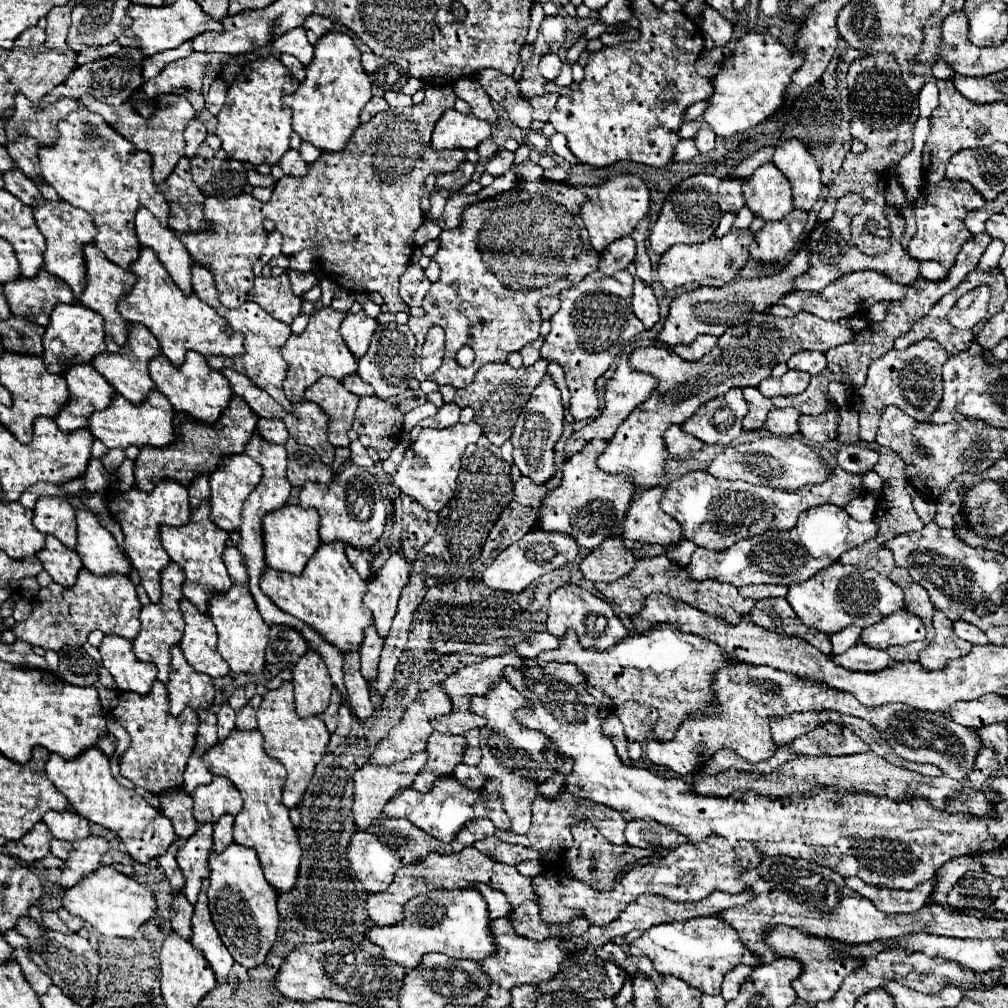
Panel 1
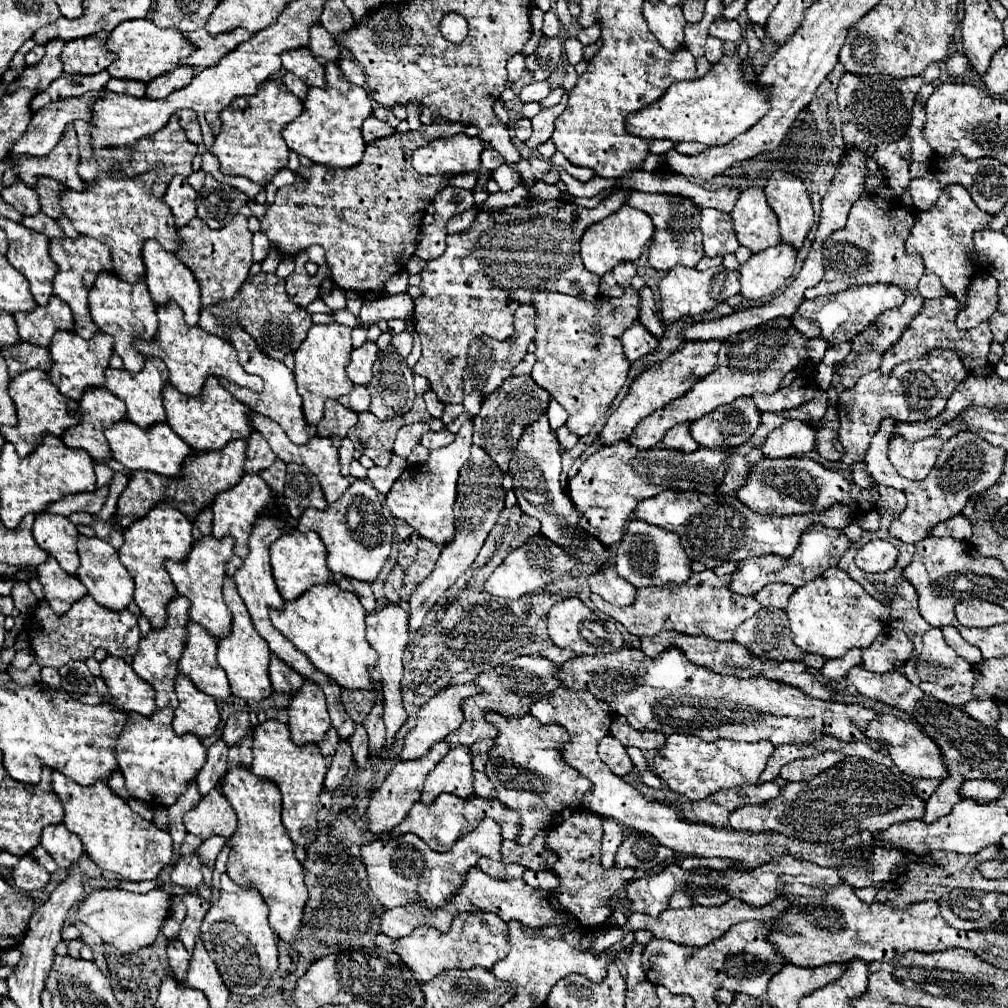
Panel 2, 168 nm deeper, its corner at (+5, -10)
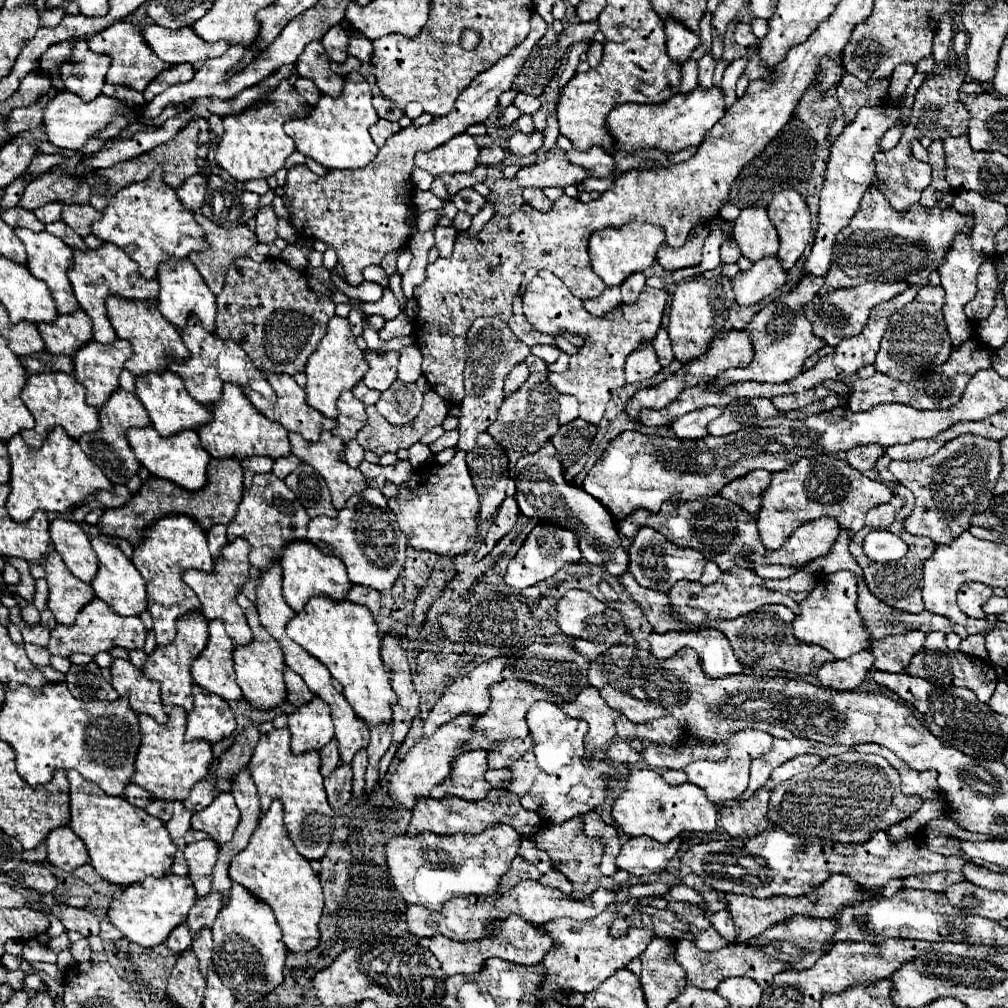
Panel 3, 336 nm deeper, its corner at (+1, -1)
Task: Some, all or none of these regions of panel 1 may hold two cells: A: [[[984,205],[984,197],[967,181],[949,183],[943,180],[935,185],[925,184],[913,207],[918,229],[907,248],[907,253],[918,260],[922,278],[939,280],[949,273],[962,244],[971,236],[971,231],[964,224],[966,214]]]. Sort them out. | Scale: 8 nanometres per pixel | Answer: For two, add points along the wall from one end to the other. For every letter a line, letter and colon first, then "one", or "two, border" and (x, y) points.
A: two, border (918, 261), (935, 261), (948, 270)

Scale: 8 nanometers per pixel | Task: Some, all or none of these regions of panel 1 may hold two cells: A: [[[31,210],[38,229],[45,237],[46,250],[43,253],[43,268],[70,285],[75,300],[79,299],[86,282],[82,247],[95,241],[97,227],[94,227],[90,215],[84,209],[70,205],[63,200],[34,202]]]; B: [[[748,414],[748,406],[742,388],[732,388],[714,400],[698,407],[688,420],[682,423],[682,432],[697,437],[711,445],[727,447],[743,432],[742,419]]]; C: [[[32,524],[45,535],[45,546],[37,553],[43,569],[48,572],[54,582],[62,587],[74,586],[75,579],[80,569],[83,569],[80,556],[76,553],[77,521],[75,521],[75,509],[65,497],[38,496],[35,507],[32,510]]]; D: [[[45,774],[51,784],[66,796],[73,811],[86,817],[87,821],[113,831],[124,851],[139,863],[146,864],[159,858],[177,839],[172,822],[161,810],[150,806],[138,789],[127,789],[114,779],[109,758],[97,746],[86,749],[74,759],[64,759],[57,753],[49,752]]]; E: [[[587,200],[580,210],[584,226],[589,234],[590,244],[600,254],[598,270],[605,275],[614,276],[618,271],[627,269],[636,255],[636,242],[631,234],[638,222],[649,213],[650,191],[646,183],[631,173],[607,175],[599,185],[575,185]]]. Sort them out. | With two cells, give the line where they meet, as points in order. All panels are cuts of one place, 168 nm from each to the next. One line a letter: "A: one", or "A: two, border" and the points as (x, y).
A: one
B: one
C: two, border (45, 536), (51, 534), (74, 550)
D: one
E: two, border (630, 236), (625, 235), (615, 239), (599, 253)

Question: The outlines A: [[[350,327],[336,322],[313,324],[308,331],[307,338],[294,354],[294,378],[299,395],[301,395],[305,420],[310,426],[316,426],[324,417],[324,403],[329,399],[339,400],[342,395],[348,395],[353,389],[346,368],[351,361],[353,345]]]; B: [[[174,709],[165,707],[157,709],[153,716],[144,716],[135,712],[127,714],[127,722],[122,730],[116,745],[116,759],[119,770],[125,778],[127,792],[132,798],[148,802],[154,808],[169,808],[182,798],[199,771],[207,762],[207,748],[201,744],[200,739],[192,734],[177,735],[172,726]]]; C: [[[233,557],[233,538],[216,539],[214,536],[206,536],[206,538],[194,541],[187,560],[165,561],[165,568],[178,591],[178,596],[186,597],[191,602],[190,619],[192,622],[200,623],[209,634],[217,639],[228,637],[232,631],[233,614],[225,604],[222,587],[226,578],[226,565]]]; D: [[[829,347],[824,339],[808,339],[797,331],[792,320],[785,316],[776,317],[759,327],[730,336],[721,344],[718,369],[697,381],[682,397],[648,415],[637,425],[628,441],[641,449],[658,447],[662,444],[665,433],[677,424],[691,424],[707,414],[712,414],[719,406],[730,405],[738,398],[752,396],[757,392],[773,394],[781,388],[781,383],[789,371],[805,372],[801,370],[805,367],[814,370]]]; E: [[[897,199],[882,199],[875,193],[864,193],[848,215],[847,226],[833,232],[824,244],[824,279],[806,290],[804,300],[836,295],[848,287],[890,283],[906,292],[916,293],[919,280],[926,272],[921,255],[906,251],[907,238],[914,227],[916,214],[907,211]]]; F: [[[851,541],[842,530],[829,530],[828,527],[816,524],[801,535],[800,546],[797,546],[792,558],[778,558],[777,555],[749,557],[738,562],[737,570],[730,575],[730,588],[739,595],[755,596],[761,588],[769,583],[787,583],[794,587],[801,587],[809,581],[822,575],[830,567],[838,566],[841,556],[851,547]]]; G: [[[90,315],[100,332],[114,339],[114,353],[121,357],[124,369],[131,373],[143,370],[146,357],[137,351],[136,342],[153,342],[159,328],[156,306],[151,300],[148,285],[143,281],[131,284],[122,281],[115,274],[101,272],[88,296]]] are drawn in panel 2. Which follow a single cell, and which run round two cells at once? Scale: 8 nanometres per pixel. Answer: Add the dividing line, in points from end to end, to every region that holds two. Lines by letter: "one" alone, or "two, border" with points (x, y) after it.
A: one
B: one
C: one
D: one
E: one
F: one
G: one

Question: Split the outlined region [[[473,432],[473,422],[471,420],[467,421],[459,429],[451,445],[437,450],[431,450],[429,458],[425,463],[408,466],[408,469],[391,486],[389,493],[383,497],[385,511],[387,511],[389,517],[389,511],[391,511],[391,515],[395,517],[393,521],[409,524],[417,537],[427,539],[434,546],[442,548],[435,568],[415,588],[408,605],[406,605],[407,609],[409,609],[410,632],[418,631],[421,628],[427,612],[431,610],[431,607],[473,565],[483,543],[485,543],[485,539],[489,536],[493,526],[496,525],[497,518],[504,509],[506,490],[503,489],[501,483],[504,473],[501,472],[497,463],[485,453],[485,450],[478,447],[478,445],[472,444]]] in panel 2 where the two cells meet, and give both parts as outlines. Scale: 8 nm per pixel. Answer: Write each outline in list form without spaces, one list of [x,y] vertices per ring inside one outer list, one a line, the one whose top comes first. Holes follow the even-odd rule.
[[[467,421],[459,429],[451,445],[431,450],[425,463],[408,466],[408,469],[391,486],[389,493],[383,497],[385,511],[389,517],[389,511],[391,511],[391,515],[395,517],[393,521],[409,524],[417,537],[427,539],[440,548],[449,546],[455,538],[454,506],[457,502],[458,477],[461,468],[469,459],[473,432],[473,422]]]
[[[472,444],[467,463],[461,468],[457,485],[457,502],[454,506],[456,516],[456,534],[454,541],[449,546],[442,547],[437,564],[430,575],[421,582],[412,593],[407,609],[409,609],[410,632],[418,631],[424,623],[427,612],[435,605],[436,601],[448,591],[455,582],[463,576],[465,571],[473,565],[485,539],[489,536],[497,518],[504,509],[505,492],[501,481],[503,474],[497,463],[491,459],[485,450]]]

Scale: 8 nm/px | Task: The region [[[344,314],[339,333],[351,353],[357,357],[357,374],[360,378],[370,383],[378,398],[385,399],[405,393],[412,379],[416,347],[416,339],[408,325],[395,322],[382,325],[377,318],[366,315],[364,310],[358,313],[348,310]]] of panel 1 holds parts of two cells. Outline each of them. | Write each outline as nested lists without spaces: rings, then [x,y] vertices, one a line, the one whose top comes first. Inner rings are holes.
[[[348,310],[344,314],[339,333],[354,357],[363,357],[379,321],[366,315],[364,310],[358,313]]]
[[[395,322],[388,325],[377,323],[367,352],[363,357],[357,358],[357,374],[366,383],[370,383],[378,398],[385,399],[405,393],[412,379],[414,347],[416,339],[408,325],[399,325]]]

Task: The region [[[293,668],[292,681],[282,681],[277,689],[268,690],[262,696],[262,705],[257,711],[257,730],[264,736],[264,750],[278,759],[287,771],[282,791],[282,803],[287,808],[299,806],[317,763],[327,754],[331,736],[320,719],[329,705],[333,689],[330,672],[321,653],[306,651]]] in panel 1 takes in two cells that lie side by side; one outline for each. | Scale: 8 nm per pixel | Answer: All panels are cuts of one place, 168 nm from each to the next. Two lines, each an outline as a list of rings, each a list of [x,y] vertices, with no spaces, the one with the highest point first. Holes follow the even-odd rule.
[[[306,651],[293,668],[296,713],[303,718],[320,716],[329,705],[333,689],[330,672],[321,653]]]
[[[282,681],[280,687],[267,692],[262,696],[262,705],[257,711],[257,730],[264,736],[263,746],[266,753],[278,759],[286,768],[282,803],[287,808],[296,808],[314,775],[317,763],[327,754],[331,733],[328,732],[320,716],[303,718],[296,713],[292,681]]]

